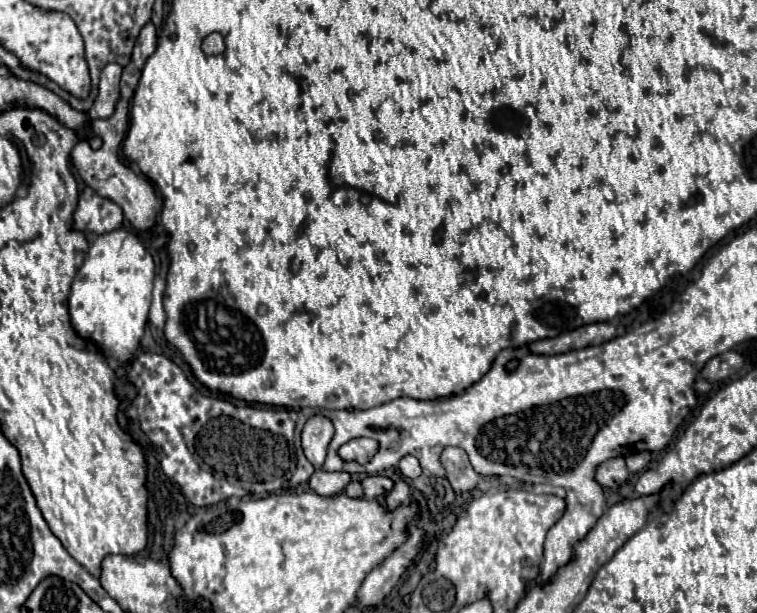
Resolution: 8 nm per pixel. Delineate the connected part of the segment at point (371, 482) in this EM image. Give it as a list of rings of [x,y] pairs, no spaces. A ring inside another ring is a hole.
[[[368,475],[368,477],[362,477],[360,483],[368,499],[384,497],[392,489],[392,479],[388,479],[386,475]]]

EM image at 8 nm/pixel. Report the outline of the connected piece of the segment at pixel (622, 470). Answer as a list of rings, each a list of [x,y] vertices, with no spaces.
[[[616,457],[616,459],[608,459],[604,463],[600,463],[596,467],[596,481],[602,485],[602,487],[610,487],[610,489],[618,489],[626,477],[628,477],[628,471],[626,471],[626,463],[622,457]]]

